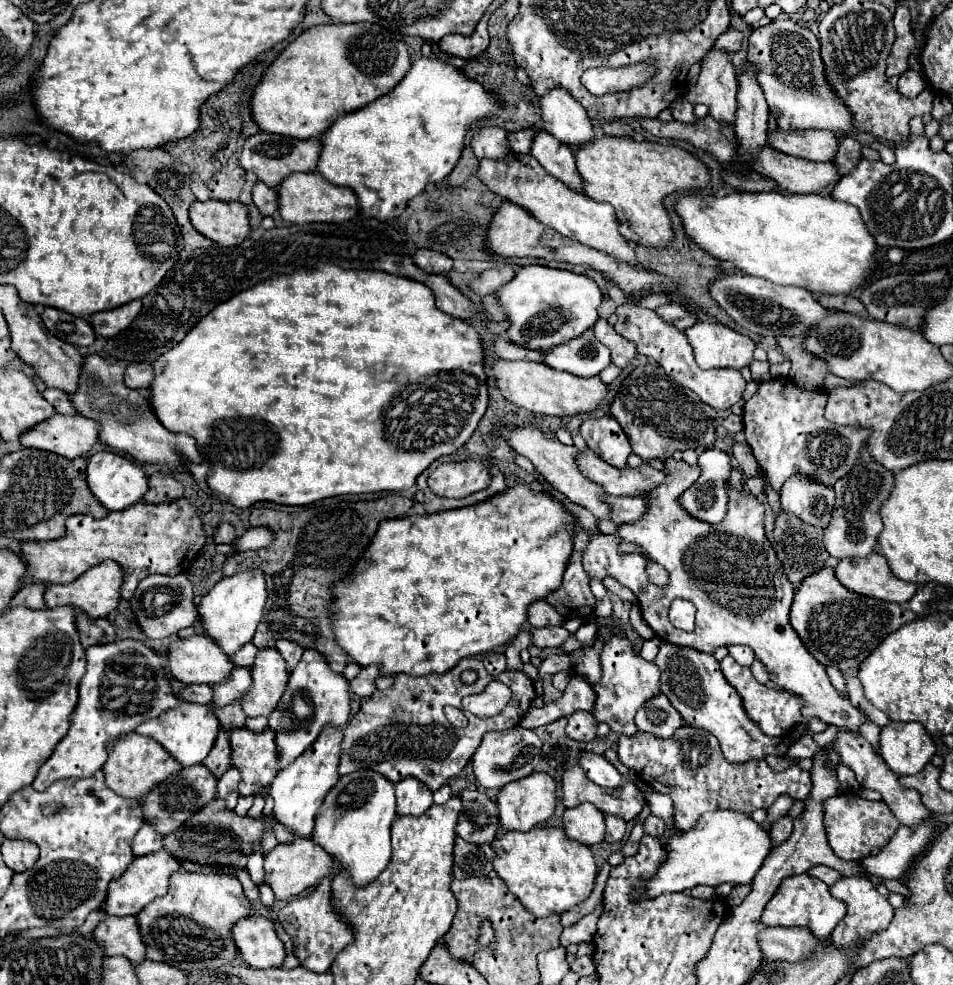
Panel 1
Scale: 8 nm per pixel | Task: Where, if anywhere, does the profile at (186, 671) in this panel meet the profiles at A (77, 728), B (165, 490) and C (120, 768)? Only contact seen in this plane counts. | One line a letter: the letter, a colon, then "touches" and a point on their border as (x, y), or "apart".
A: touches (166, 667)
B: apart
C: apart

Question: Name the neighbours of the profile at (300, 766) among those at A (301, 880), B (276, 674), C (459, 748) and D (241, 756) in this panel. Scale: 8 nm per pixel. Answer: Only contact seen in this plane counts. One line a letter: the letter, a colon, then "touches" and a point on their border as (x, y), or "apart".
A: touches (301, 837)
B: apart
C: touches (340, 753)
D: touches (274, 778)

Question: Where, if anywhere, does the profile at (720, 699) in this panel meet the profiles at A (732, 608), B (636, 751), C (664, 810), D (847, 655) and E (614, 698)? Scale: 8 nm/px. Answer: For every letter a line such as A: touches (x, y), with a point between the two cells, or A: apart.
A: touches (687, 646)
B: touches (720, 746)
C: apart
D: apart
E: touches (659, 675)

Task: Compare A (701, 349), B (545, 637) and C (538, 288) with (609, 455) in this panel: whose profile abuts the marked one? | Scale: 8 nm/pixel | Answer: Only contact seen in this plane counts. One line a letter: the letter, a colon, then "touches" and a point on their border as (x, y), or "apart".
A: apart
B: apart
C: apart

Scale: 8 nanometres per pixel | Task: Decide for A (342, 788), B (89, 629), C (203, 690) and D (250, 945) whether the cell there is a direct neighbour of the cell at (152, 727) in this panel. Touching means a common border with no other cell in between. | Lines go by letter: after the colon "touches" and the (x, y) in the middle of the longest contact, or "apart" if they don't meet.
A: apart
B: apart
C: touches (194, 703)
D: apart

